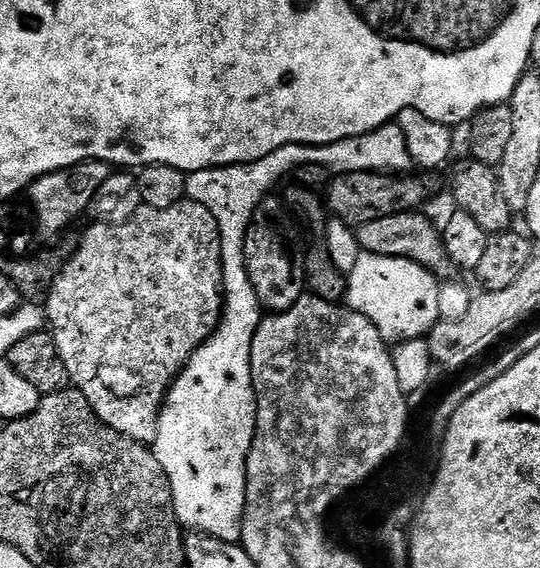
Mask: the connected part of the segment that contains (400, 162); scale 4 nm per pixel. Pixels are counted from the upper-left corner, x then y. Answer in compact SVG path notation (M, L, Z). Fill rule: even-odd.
M396 122L386 123L372 133L360 137L350 137L343 142L333 142L328 146L285 146L276 148L268 156L245 166L221 166L211 170L201 170L189 175L186 180L186 198L192 202L204 204L212 216L216 216L220 228L222 245L222 317L209 340L194 353L188 364L179 372L178 378L170 386L162 411L158 414L158 427L152 443L156 460L170 481L172 500L176 508L178 522L187 531L199 534L211 534L222 542L242 541L242 517L246 507L246 461L254 439L254 385L252 384L252 340L262 322L264 311L258 302L256 288L248 276L244 260L244 240L252 224L252 216L262 199L271 193L270 190L285 174L293 175L300 166L316 164L326 167L330 172L343 174L385 173L402 174L411 169L410 153L404 132Z

